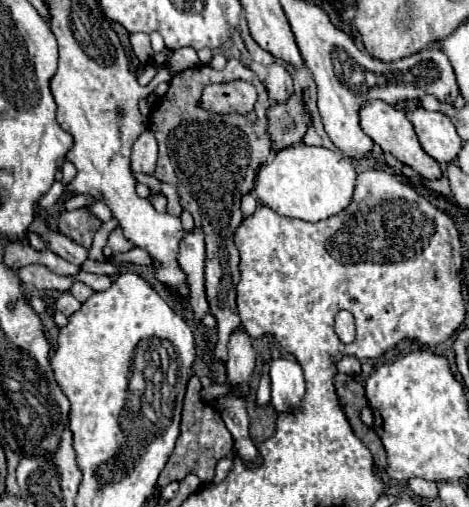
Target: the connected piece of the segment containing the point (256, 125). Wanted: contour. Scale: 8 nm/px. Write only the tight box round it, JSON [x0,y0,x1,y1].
[149,57,271,361]

